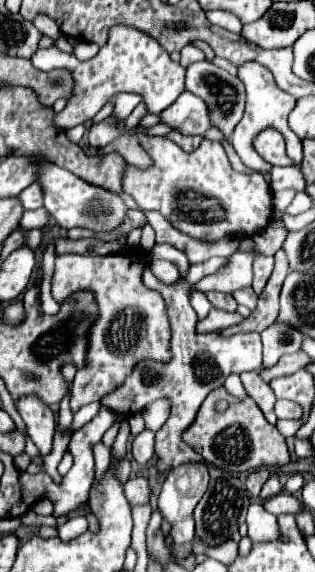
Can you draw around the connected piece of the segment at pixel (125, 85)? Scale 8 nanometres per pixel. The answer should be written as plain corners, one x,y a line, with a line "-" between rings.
113,26
109,30
107,44
97,52
95,58
79,62
73,54
61,52
55,46
47,50
37,50
31,56
31,64
39,70
53,70
53,68
69,68
75,78
75,94
67,102
67,108
59,114
55,114
55,128
67,130
77,124
85,124
91,120
103,104
119,92
133,92
139,94
145,102
145,108
149,114
161,114
165,108
169,108
183,92
185,92
185,68
169,58
169,54
159,46
155,38
149,34
143,34
137,28
131,26

